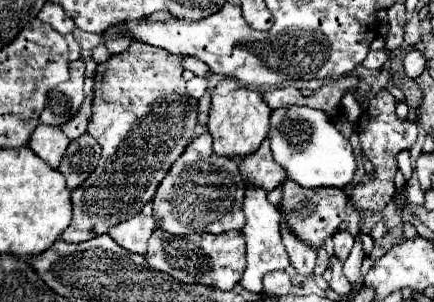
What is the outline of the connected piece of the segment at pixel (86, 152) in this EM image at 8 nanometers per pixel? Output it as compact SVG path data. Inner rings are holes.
M83 134L69 144L59 166L59 172L63 172L69 190L77 188L77 184L83 184L83 180L93 172L99 160L99 152L99 142L89 134Z

